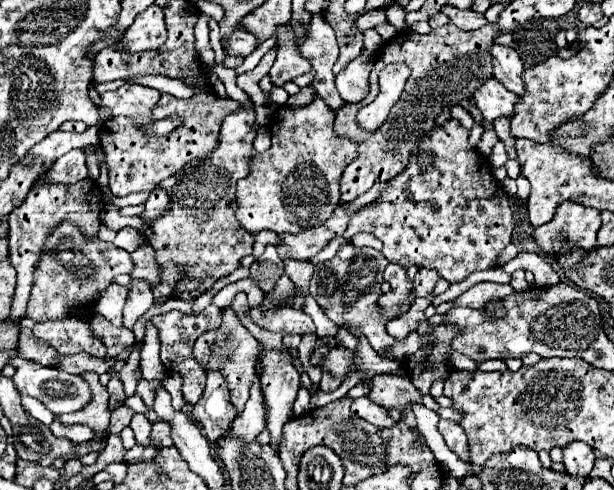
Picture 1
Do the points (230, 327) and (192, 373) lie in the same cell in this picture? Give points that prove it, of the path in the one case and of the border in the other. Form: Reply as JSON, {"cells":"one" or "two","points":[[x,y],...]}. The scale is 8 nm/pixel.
{"cells":"two","points":[[206,371],[195,360],[193,346],[200,335],[220,327],[222,309]]}

